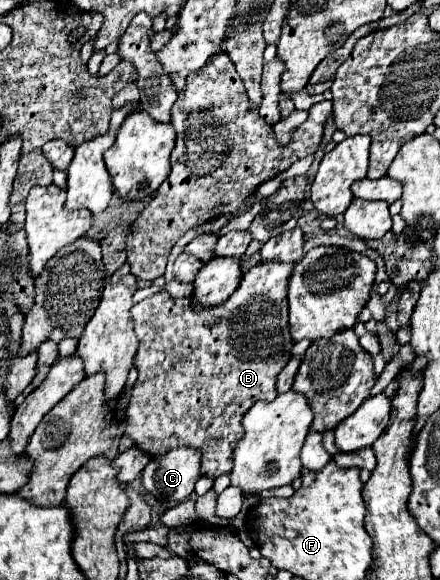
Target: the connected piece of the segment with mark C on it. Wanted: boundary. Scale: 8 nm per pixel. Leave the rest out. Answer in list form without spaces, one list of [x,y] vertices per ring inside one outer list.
[[[179,447],[157,461],[149,461],[143,469],[145,489],[159,499],[185,501],[193,493],[195,481],[201,477],[199,459],[199,451]]]

